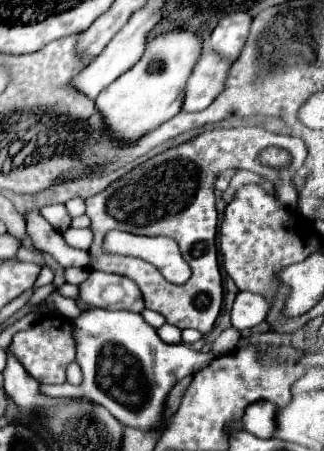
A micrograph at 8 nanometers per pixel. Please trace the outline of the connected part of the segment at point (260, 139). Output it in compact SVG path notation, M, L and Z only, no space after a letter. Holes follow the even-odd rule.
M243 127L243 135L197 135L137 165L121 179L113 181L105 191L85 199L87 215L91 219L91 229L95 233L89 253L83 249L69 247L63 235L49 225L37 211L31 211L27 215L27 233L33 239L35 247L39 251L47 251L59 265L87 267L91 255L91 265L89 265L91 269L105 271L105 273L119 271L119 275L133 279L143 293L145 307L165 315L167 323L179 329L193 327L199 329L201 333L209 333L213 329L213 323L219 315L221 301L223 301L223 281L219 273L217 247L215 247L217 209L215 209L215 191L213 191L215 177L219 175L219 171L227 167L229 161L227 157L223 159L223 153L227 153L223 149L237 149L237 169L243 167L259 173L263 169L263 163L259 163L257 157L265 147L279 147L289 151L291 155L289 165L293 165L293 169L299 169L307 155L305 143L299 137L275 135L259 127ZM131 233L141 233L141 235L131 235ZM147 235L157 235L157 237L147 237ZM169 281L179 285L171 285Z

